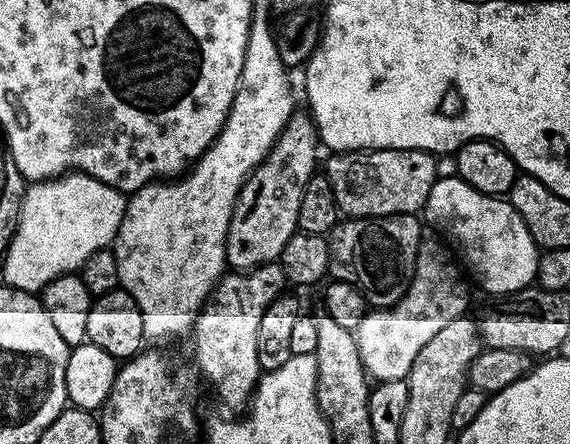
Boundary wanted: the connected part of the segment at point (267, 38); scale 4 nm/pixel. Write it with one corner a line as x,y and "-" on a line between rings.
260,17
253,18
252,29
248,32
242,75
234,93
234,101
230,105
230,113
207,153
201,155
179,181
147,183
127,200
122,225
114,240
114,250
118,257
120,287
134,297
142,313
144,338
149,344
164,345
160,343
167,339
187,336
192,330
192,324
196,322
200,308
208,302
208,296
225,274
224,242
238,193
254,168
268,156
282,129
294,114
292,87
288,84
287,74
289,72
280,61
276,38
273,32
268,32
267,21

